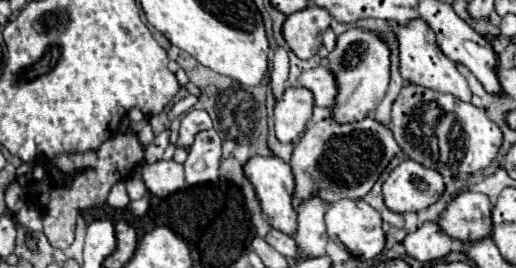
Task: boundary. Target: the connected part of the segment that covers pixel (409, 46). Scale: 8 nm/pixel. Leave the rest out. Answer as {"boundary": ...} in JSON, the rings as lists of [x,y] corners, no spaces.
{"boundary":[[[411,20],[407,26],[397,26],[395,34],[399,38],[399,60],[401,60],[401,76],[413,84],[431,88],[441,94],[451,94],[463,102],[471,102],[471,88],[467,80],[457,72],[455,62],[451,62],[437,46],[435,34],[423,20]]]}

